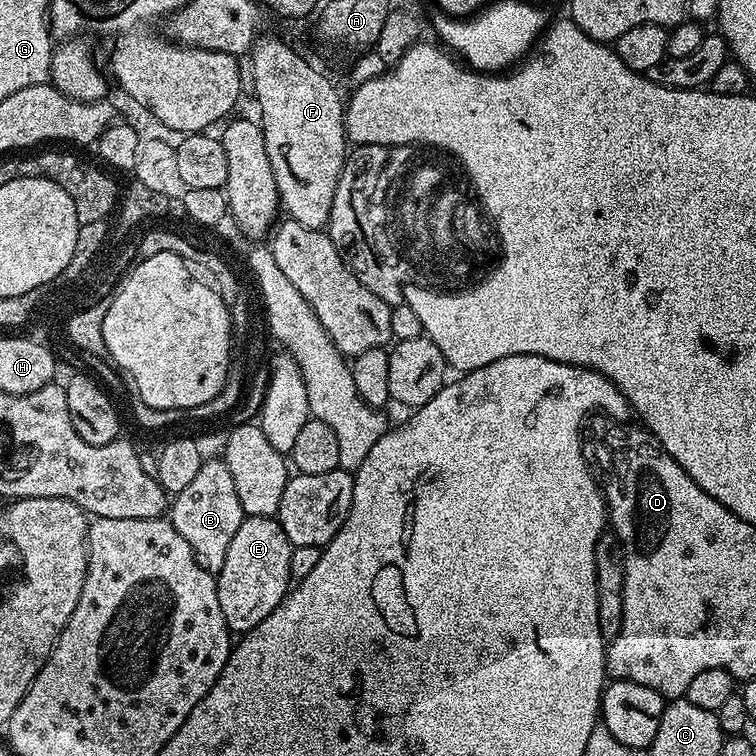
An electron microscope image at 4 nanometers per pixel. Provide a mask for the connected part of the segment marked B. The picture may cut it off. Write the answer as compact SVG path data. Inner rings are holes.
M223 458L205 459L198 474L186 485L186 490L175 493L170 500L170 519L174 530L190 542L190 550L194 550L194 558L202 570L213 574L222 570L222 562L226 562L226 550L230 550L230 542L244 521L242 502L238 502L238 490L234 490L234 478L230 475L230 466L226 466Z

